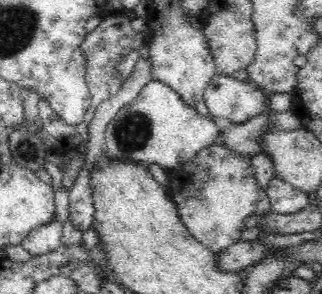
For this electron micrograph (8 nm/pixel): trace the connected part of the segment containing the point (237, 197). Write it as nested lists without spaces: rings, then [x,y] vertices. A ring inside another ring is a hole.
[[[216,143],[201,149],[193,157],[194,159],[190,164],[166,171],[168,176],[166,190],[176,204],[180,220],[198,242],[208,246],[215,254],[228,249],[234,243],[242,241],[240,235],[242,235],[242,230],[245,229],[244,219],[246,217],[249,215],[261,217],[272,211],[266,190],[261,189],[255,183],[251,157],[252,155],[242,157],[234,153],[232,149],[226,149],[224,145]]]

